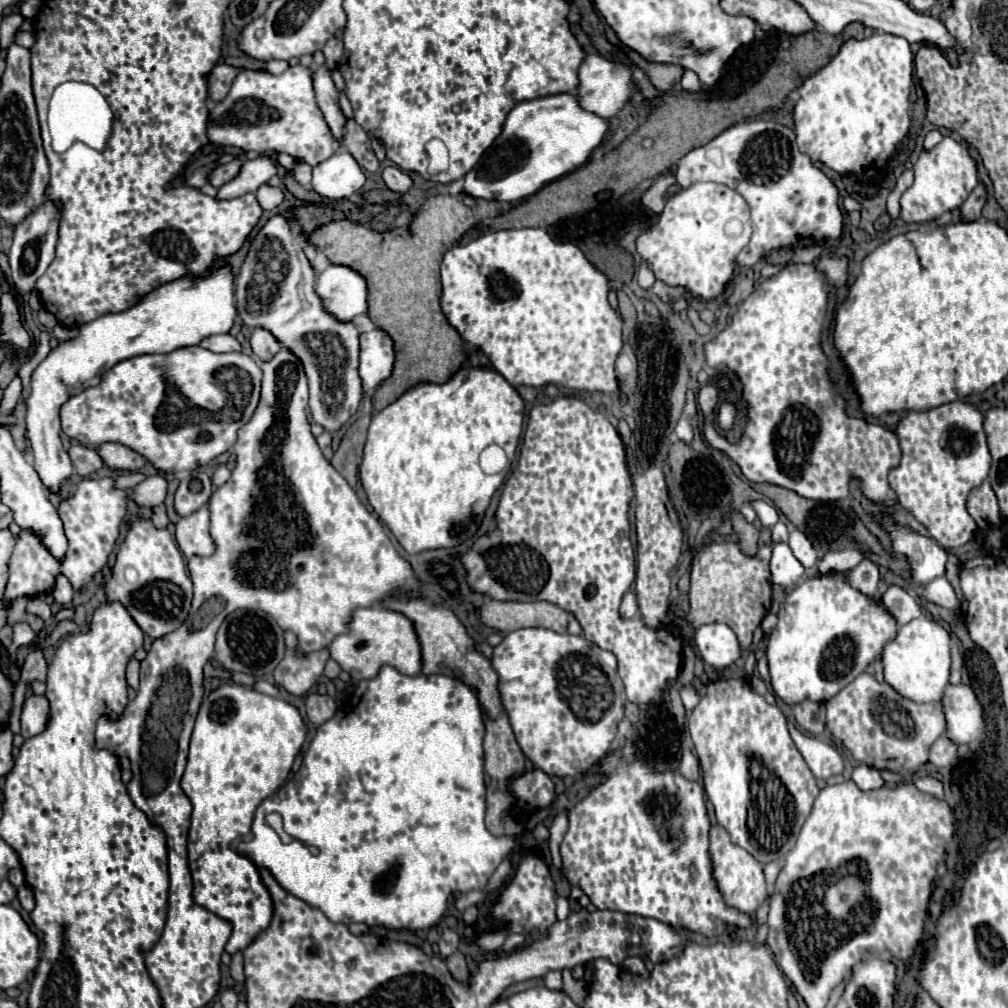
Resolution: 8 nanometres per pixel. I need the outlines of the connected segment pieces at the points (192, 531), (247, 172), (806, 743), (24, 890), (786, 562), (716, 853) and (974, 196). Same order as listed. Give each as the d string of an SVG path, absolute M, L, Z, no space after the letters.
M202 506L194 514L178 520L176 542L186 558L214 554L216 544L210 536L210 510L208 510L208 506Z
M258 156L254 160L246 160L242 172L230 182L224 184L216 198L238 198L246 192L256 192L264 182L268 182L278 172L278 160L272 156Z
M788 722L788 730L790 730L790 736L792 736L796 748L800 750L800 754L804 756L808 768L812 770L812 774L816 778L828 780L834 774L842 774L844 760L830 744L820 742L814 736L806 736L806 734L798 732L794 728L794 724L790 724L790 722Z
M20 886L18 888L18 900L20 900L24 910L30 912L34 908L34 894L32 894L32 890L28 886Z
M772 544L772 558L770 558L770 570L772 570L772 582L780 584L784 588L794 586L804 576L804 566L794 558L788 544Z
M712 826L710 830L710 854L714 860L714 878L718 880L718 888L726 896L726 904L738 908L746 914L756 914L760 904L768 896L768 884L764 880L764 868L754 856L750 856L744 848L730 842L728 832L722 826Z
M980 182L972 190L972 194L968 196L968 200L962 204L962 218L964 220L976 220L976 218L980 218L980 210L986 204L986 200L988 200L988 192L986 192L986 186Z

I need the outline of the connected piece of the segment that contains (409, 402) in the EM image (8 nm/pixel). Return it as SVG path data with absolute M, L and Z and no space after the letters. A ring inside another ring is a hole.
M486 368L460 370L446 384L418 384L406 390L394 404L374 414L358 478L374 512L408 554L456 548L478 532L490 498L504 482L504 474L484 474L478 466L478 456L486 446L500 444L508 460L512 460L522 434L522 418L524 402L518 392L498 372Z

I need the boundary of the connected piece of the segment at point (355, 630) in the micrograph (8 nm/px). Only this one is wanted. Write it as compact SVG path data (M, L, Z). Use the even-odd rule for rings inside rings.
M382 606L354 610L352 620L348 622L348 632L330 644L330 656L340 664L342 670L352 676L352 680L374 678L384 664L390 664L408 676L420 674L422 668L420 644L412 622L404 614Z

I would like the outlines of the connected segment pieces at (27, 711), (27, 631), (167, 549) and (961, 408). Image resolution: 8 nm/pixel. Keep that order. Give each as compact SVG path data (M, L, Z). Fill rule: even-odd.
M30 696L24 700L22 716L20 716L24 738L32 738L48 724L48 700L44 696Z
M16 624L14 626L14 646L22 646L22 644L30 644L34 640L34 632L28 624Z
M134 518L118 550L112 578L106 584L106 598L122 602L136 624L152 638L162 638L178 630L192 606L192 580L186 572L182 552L168 530L158 530L150 520Z
M950 402L924 412L906 412L896 432L902 444L902 462L890 472L890 486L900 506L916 516L940 546L964 546L976 532L976 524L966 512L966 498L990 468L982 414L964 402Z

